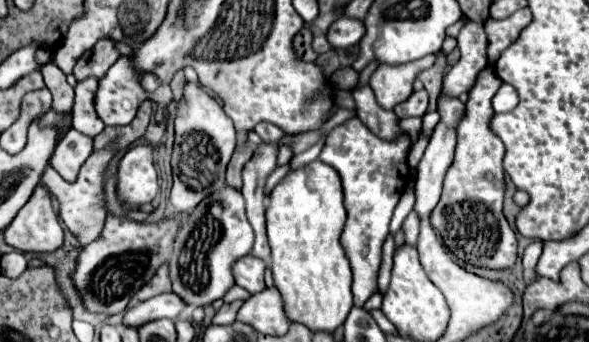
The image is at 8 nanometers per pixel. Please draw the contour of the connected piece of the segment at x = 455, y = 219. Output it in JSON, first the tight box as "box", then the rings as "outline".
{"box":[433,66,517,269],"outline":[[[487,66],[479,73],[477,81],[469,93],[467,101],[467,113],[461,119],[457,127],[457,149],[453,165],[447,169],[445,183],[443,183],[443,195],[433,209],[433,229],[443,237],[445,247],[463,263],[475,265],[475,267],[489,267],[489,269],[513,269],[517,261],[517,241],[515,233],[509,227],[505,215],[503,215],[503,191],[505,191],[505,171],[503,171],[503,157],[505,147],[503,141],[493,135],[489,129],[489,121],[493,117],[491,99],[497,93],[502,80],[496,75],[492,66]]]}

